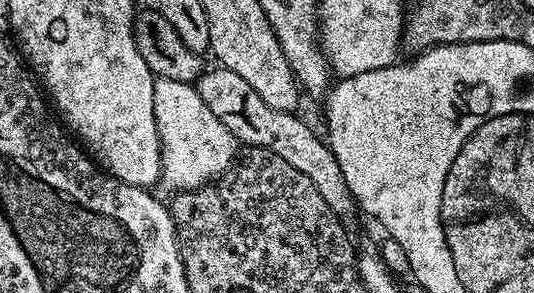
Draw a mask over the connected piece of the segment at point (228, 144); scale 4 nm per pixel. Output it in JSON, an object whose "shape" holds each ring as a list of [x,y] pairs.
{"shape":[[[156,77],[153,115],[157,119],[159,143],[163,150],[161,185],[170,191],[199,189],[221,176],[236,160],[235,137],[205,105],[194,84]]]}

